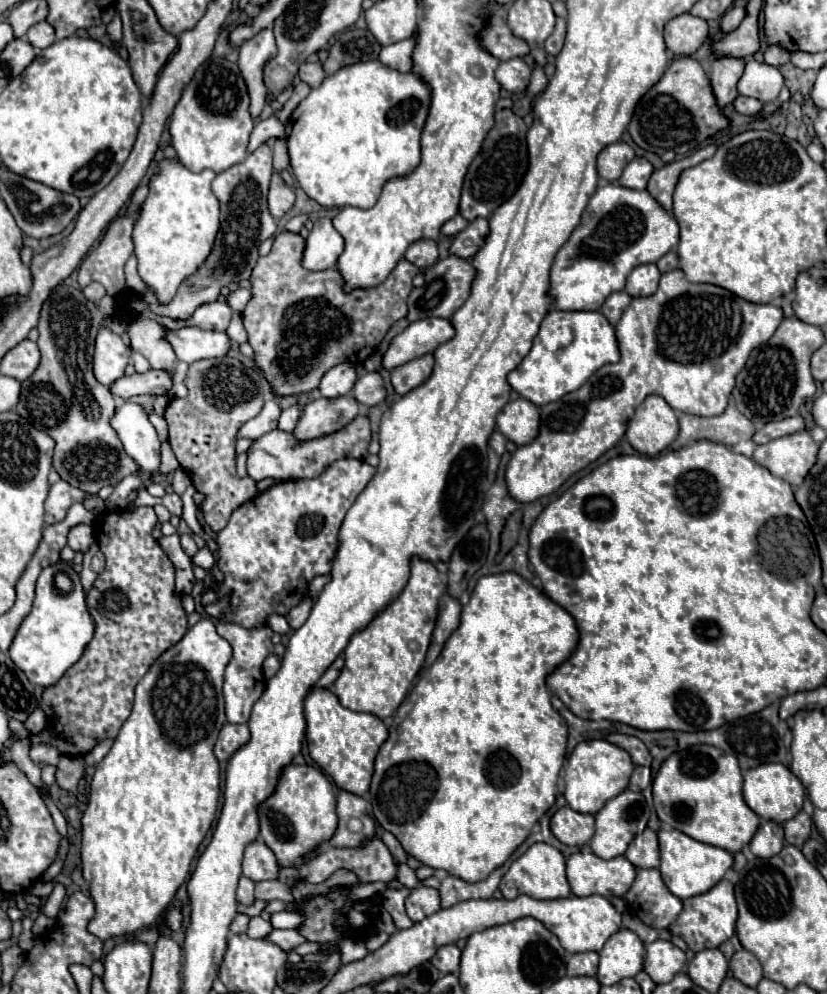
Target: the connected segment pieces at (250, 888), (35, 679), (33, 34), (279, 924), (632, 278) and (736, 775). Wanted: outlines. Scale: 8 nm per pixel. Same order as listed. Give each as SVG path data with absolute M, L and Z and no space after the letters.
M241 876L236 891L237 900L244 905L252 905L255 902L254 891L255 883L245 876Z
M63 561L45 567L37 579L33 609L21 623L9 649L13 663L27 675L33 685L51 687L75 661L79 661L91 639L93 621L85 605L85 593L79 575L73 571L71 563Z
M39 21L37 25L33 25L29 31L27 31L27 39L31 41L31 45L41 51L49 45L53 45L57 41L55 37L55 29L47 23L47 21Z
M283 911L283 913L271 915L271 925L273 925L275 929L297 929L297 925L299 925L301 921L305 921L305 915L303 915L303 913L285 915L285 911Z
M639 265L627 277L625 291L631 297L647 297L647 295L653 295L657 291L659 277L661 277L661 273L659 273L657 265Z
M693 745L689 749L673 753L671 757L667 757L661 763L661 769L657 771L657 775L653 779L653 805L655 805L657 817L663 823L671 825L673 829L677 829L701 843L705 841L709 845L725 847L727 851L737 853L745 845L749 845L753 833L759 827L759 817L745 805L741 787L743 787L743 777L739 771L737 757L723 753L721 749L717 749L713 745Z

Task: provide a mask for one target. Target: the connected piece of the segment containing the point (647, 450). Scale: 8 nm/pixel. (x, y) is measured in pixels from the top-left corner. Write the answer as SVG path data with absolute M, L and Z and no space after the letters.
M649 395L635 411L627 427L627 441L645 455L661 453L675 441L679 423L675 411L659 395Z

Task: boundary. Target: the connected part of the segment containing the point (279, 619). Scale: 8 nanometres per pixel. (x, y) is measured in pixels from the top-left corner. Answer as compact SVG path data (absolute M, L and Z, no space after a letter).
M271 613L271 615L267 617L267 625L269 625L275 633L279 633L279 635L283 635L283 633L289 631L289 623L287 623L287 619L285 619L283 615Z

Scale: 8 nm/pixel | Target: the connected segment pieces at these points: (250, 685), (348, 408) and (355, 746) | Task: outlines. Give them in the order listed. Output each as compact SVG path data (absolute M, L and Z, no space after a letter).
M217 623L217 633L227 639L233 647L233 659L225 669L225 683L223 683L223 697L225 697L225 713L229 723L247 723L251 709L255 701L265 691L265 675L263 675L263 661L269 653L273 653L271 635L273 631L269 627L261 629L245 629L237 623Z
M351 395L335 399L321 397L317 401L309 401L293 435L299 441L331 435L349 425L349 421L353 421L357 413L359 413L359 403Z
M315 687L305 699L307 749L311 759L345 791L363 795L369 791L373 761L387 739L387 727L371 713L357 713L339 703L329 689Z

